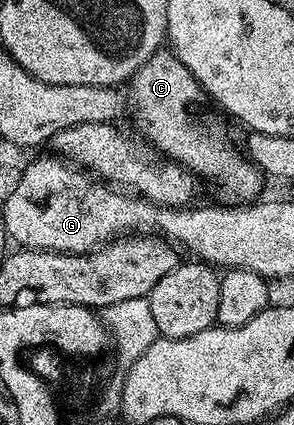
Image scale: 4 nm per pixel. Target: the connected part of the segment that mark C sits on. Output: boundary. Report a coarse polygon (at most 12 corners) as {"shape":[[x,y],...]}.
{"shape":[[158,50],[128,81],[148,143],[222,205],[262,195],[261,169],[229,141],[201,84]]}

